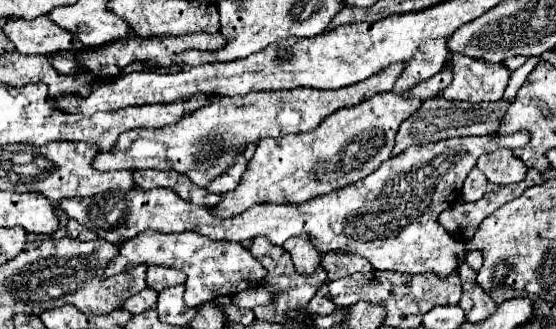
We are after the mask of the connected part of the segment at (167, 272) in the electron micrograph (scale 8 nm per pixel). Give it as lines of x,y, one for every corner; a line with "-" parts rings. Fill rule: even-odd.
151,265
147,269
147,285
161,291
169,285
179,285
185,281
185,273
173,267
163,267
163,265

